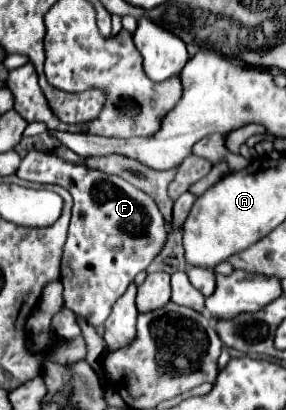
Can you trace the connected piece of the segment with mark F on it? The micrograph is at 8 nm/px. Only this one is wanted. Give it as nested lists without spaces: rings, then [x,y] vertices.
[[[30,151],[16,175],[34,183],[62,185],[74,197],[72,229],[68,231],[60,267],[64,305],[84,317],[92,327],[104,325],[114,301],[156,259],[166,243],[166,223],[154,199],[122,177],[106,175],[86,165],[72,165],[42,151]]]

